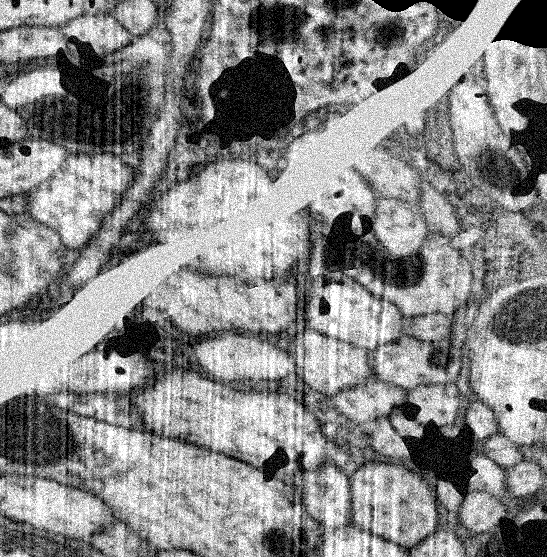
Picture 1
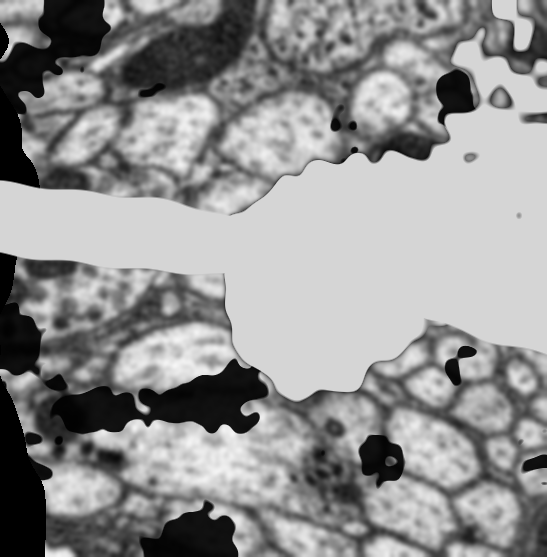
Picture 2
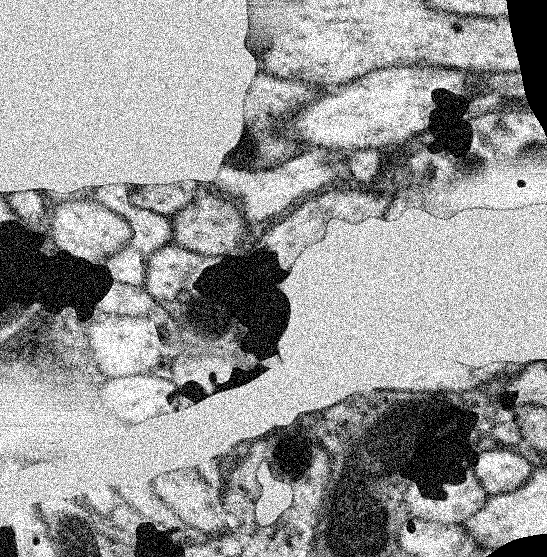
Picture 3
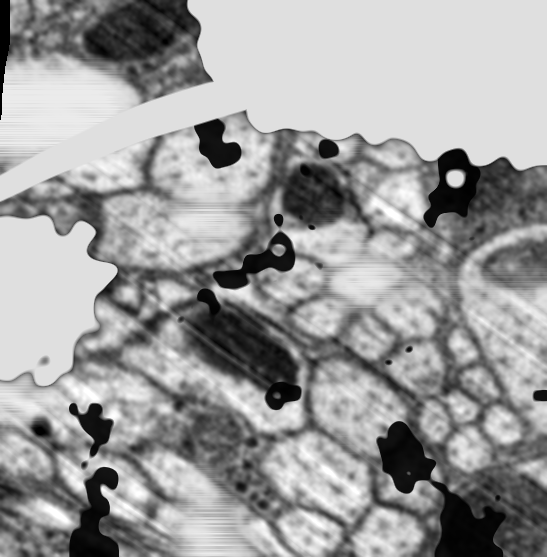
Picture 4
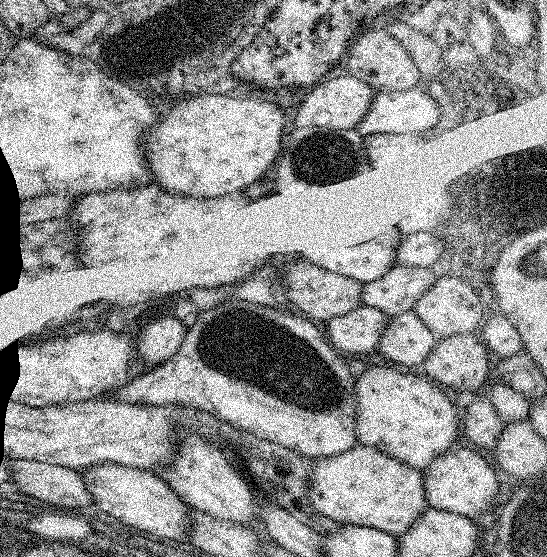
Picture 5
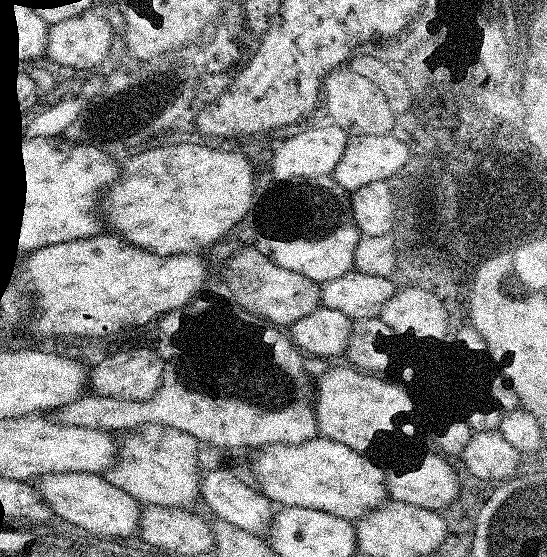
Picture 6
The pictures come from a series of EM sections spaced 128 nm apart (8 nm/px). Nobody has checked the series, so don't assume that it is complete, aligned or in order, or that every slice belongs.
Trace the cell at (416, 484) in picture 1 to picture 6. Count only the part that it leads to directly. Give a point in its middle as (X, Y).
(377, 420)

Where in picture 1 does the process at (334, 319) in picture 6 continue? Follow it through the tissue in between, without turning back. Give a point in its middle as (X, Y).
(373, 400)

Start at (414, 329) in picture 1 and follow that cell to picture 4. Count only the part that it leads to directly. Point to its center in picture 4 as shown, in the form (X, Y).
(384, 246)

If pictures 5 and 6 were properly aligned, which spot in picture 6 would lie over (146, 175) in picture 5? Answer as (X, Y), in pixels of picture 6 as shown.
(131, 225)

